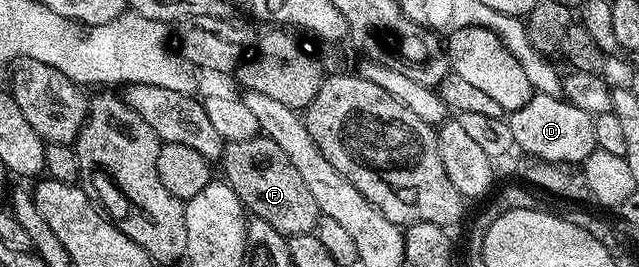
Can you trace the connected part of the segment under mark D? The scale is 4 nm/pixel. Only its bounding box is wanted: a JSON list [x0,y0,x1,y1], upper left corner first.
[508,93,596,164]

